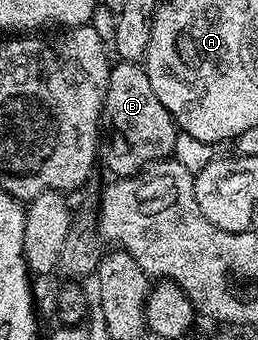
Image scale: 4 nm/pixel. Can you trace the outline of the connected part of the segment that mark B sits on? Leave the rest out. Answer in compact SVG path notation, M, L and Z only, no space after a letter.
M117 61L112 66L104 97L102 141L98 146L102 166L104 162L105 168L116 178L131 178L147 170L153 162L171 159L177 133L176 122L172 114L166 112L162 100L158 100L147 69L139 62Z

